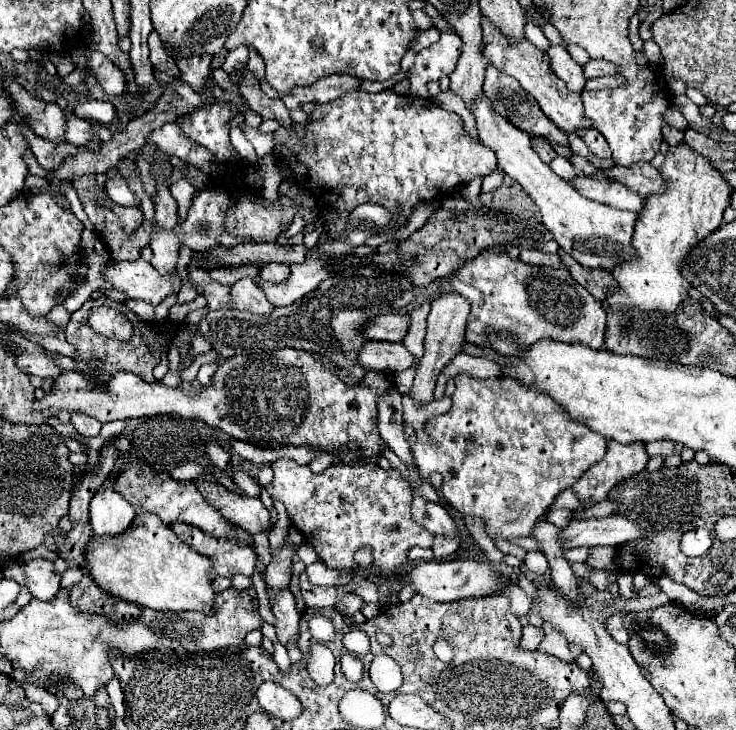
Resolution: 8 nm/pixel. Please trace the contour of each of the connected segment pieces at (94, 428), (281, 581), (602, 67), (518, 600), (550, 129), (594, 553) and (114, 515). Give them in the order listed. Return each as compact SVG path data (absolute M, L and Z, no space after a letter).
M81 412L71 416L71 424L77 428L77 432L81 436L87 436L87 438L89 436L97 436L99 430L101 430L101 422L97 418L93 418L89 414L81 414Z
M283 546L283 550L277 556L273 556L271 564L267 566L265 584L269 590L269 600L275 598L275 592L289 588L291 562L293 562L293 550L291 550L291 546Z
M589 60L583 66L583 74L585 74L585 78L607 76L607 74L615 74L615 66L611 66L611 62L607 62L607 60Z
M509 584L507 594L511 598L511 612L515 612L517 616L527 616L533 606L531 596L527 596L519 586L513 586L513 584Z
M489 66L487 68L487 74L485 74L485 86L483 86L483 92L495 102L495 110L499 110L499 114L505 114L507 120L511 120L515 126L519 126L521 130L525 130L529 136L543 136L547 138L549 142L557 142L561 146L569 146L569 140L567 140L567 134L563 130L559 130L545 114L543 110L539 108L539 104L535 102L535 98L531 94L527 94L521 84L511 78L509 74L503 74L499 72L497 68Z
M601 546L601 548L593 548L591 550L591 554L589 554L589 560L587 560L587 564L591 566L591 568L595 568L595 570L605 570L613 560L615 560L615 548L605 548L605 546Z
M99 490L89 506L91 526L97 536L123 534L135 520L133 506L115 490Z

